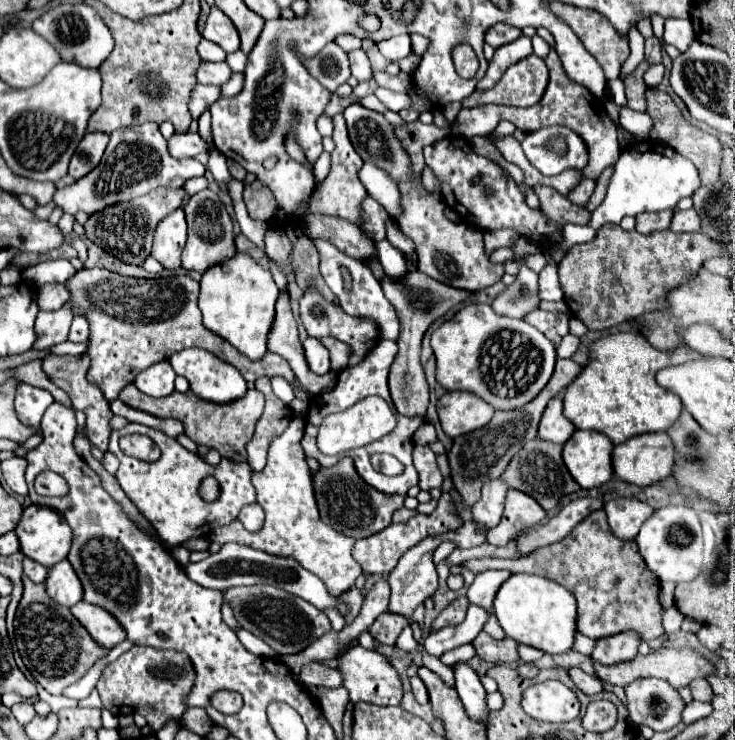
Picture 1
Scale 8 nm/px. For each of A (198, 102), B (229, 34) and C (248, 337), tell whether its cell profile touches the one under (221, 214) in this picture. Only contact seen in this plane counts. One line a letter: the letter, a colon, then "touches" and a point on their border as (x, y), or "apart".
A: apart
B: apart
C: touches (220, 262)

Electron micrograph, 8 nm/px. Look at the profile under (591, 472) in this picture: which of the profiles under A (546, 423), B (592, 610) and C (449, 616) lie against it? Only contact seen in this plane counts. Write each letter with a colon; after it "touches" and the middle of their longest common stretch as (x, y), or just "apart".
A: touches (569, 437)
B: apart
C: apart

